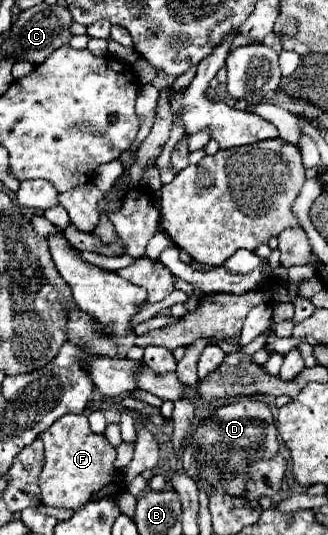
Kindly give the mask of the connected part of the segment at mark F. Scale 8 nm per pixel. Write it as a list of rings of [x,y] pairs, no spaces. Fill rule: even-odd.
[[[82,413],[80,415],[64,415],[64,417],[60,417],[60,421],[56,421],[52,427],[42,431],[38,437],[44,443],[44,467],[42,467],[42,473],[38,479],[38,487],[42,491],[44,505],[78,513],[86,503],[102,499],[102,497],[116,497],[124,489],[122,471],[114,467],[116,449],[108,443],[106,435],[92,433],[86,415],[82,415]]]

